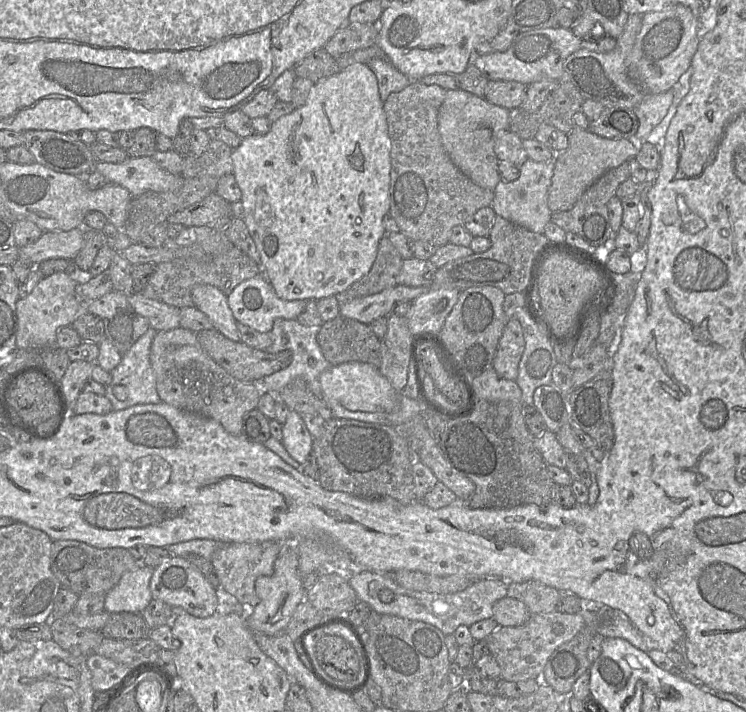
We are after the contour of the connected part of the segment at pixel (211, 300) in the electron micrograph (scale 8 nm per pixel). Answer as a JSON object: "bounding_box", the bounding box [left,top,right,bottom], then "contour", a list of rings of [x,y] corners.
{"bounding_box":[191,284,241,341],"contour":[[[199,284],[193,287],[191,294],[194,306],[209,318],[214,329],[232,341],[241,340],[237,321],[228,305],[227,296],[221,290],[212,285]]]}

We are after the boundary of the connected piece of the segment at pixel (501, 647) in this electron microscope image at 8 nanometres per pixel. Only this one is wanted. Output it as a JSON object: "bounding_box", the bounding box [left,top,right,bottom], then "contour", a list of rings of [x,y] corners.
{"bounding_box":[483,612,585,682],"contour":[[[551,612],[532,614],[528,621],[517,627],[498,627],[483,641],[501,669],[501,679],[511,682],[541,680],[544,667],[552,653],[572,640],[585,626],[579,614]]]}

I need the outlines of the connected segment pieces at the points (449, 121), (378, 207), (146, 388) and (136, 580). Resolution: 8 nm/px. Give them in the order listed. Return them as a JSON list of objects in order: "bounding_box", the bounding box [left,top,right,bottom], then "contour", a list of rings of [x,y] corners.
[{"bounding_box":[438,90,510,191],"contour":[[[447,90],[438,112],[438,131],[444,150],[453,164],[477,186],[494,191],[499,183],[498,159],[494,152],[497,136],[509,131],[510,111],[469,92]]]},{"bounding_box":[231,63,391,301],"contour":[[[364,63],[351,64],[350,66],[341,70],[337,74],[334,74],[326,79],[319,80],[311,88],[308,98],[304,105],[295,108],[289,114],[286,114],[280,117],[275,122],[273,122],[271,124],[271,128],[268,133],[264,135],[253,134],[251,136],[245,137],[241,140],[240,145],[236,149],[233,149],[231,155],[233,161],[233,174],[242,193],[241,202],[244,208],[244,222],[259,252],[261,273],[262,272],[264,273],[264,277],[270,282],[276,295],[280,299],[286,301],[295,301],[295,300],[318,301],[320,299],[327,298],[330,296],[336,296],[341,292],[345,291],[353,283],[355,283],[356,281],[358,281],[363,276],[369,273],[377,256],[379,242],[386,235],[383,219],[387,214],[389,214],[389,210],[390,210],[390,197],[389,197],[390,169],[391,169],[390,150],[391,150],[391,141],[388,135],[387,120],[386,120],[385,112],[383,110],[383,102],[379,96],[377,78],[373,73],[373,71],[367,66],[367,64]]]},{"bounding_box":[105,327,161,411],"contour":[[[150,327],[123,354],[120,363],[110,372],[112,381],[106,386],[105,396],[111,401],[113,410],[119,411],[138,404],[158,404],[161,402],[156,389],[156,375],[150,362],[151,344],[157,332]]]},{"bounding_box":[104,564,154,613],"contour":[[[140,564],[137,569],[124,573],[119,582],[105,594],[104,609],[108,613],[142,613],[152,600],[150,580],[154,568]]]}]

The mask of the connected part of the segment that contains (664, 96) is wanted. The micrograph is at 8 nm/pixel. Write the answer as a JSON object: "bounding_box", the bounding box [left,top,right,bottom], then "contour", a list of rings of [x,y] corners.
{"bounding_box":[628,91,674,143],"contour":[[[673,91],[660,94],[646,94],[644,99],[633,110],[639,119],[637,133],[628,138],[633,143],[644,141],[650,132],[664,119],[674,98]]]}

